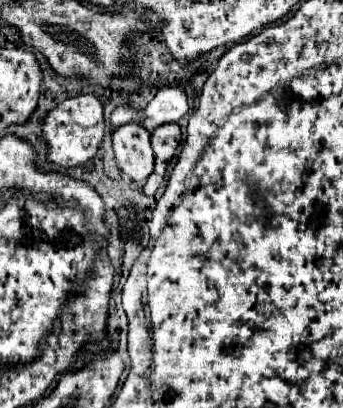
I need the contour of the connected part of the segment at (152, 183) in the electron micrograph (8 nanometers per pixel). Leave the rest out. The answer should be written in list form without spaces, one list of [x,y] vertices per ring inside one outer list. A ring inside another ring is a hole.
[[[157,164],[155,172],[147,178],[147,182],[145,182],[145,186],[143,186],[143,192],[145,192],[147,196],[153,196],[153,194],[155,194],[155,190],[159,188],[159,184],[163,182],[163,174],[165,174],[165,168],[161,168],[161,166]]]

